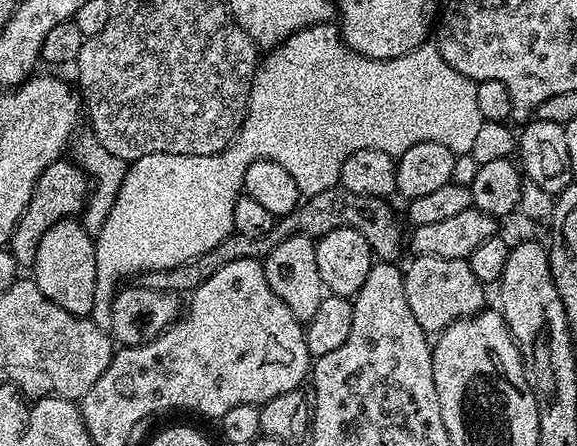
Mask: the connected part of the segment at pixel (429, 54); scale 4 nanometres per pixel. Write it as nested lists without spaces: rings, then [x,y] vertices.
[[[319,22],[317,26],[307,26],[298,32],[294,32],[286,41],[271,47],[265,54],[268,55],[265,58],[263,55],[262,61],[257,65],[255,74],[252,75],[252,91],[248,101],[248,113],[245,114],[244,122],[240,125],[240,131],[236,133],[236,139],[234,139],[232,145],[227,146],[226,149],[214,156],[155,154],[154,156],[142,156],[129,165],[128,171],[124,174],[122,184],[116,193],[116,199],[110,208],[108,219],[99,223],[98,230],[100,230],[100,235],[97,233],[94,238],[97,254],[97,280],[91,317],[99,326],[107,327],[110,320],[110,312],[112,311],[112,299],[116,297],[117,290],[121,289],[125,280],[135,279],[137,276],[149,273],[152,270],[170,269],[176,265],[186,264],[192,258],[202,256],[203,253],[208,252],[222,239],[233,233],[234,204],[239,200],[244,189],[246,168],[250,168],[250,164],[254,160],[269,158],[278,164],[288,167],[296,176],[296,183],[301,195],[307,199],[335,187],[340,181],[342,160],[346,160],[346,156],[350,156],[359,150],[374,148],[378,152],[386,152],[387,154],[398,156],[402,152],[406,152],[406,148],[414,148],[414,144],[419,142],[437,142],[438,144],[446,144],[446,148],[450,148],[455,155],[471,155],[474,148],[474,140],[478,140],[478,128],[482,128],[484,118],[478,112],[476,83],[466,76],[462,76],[462,72],[454,72],[454,68],[450,68],[450,64],[446,64],[446,60],[442,60],[442,56],[436,51],[435,45],[425,44],[419,46],[397,58],[387,58],[386,60],[367,58],[358,52],[354,52],[349,46],[344,45],[339,25]]]

